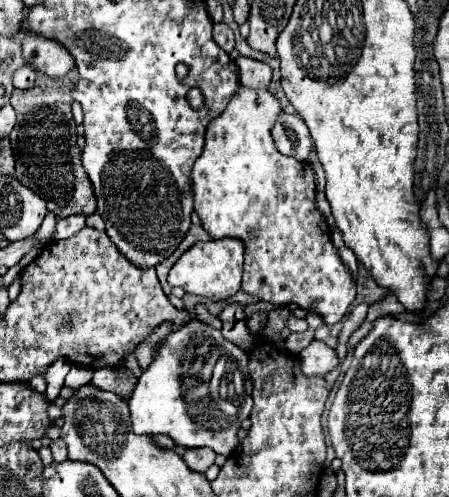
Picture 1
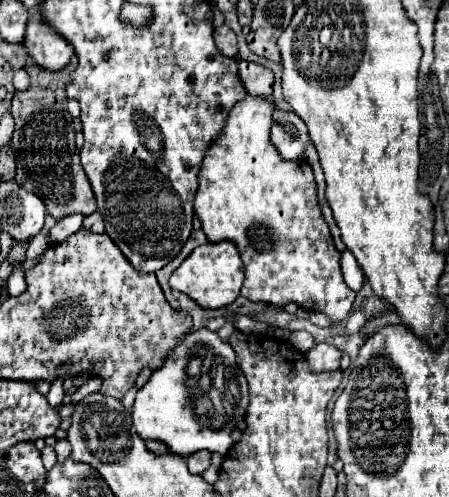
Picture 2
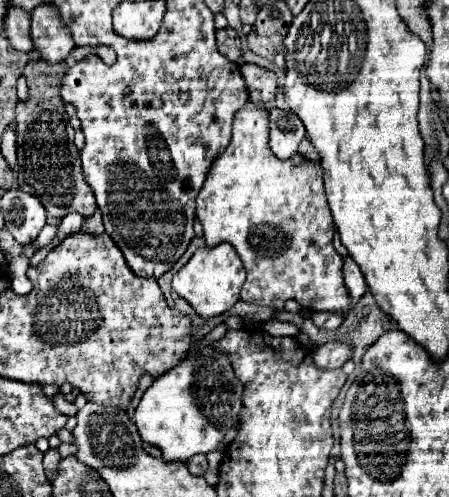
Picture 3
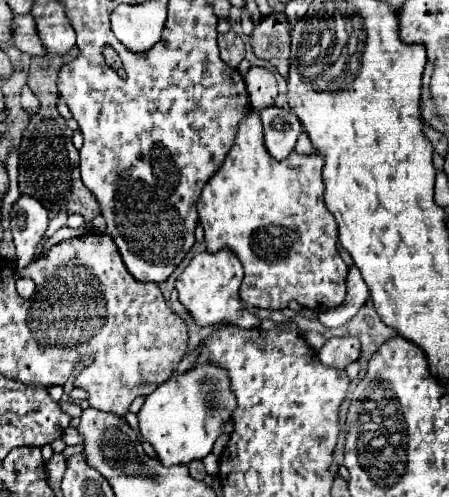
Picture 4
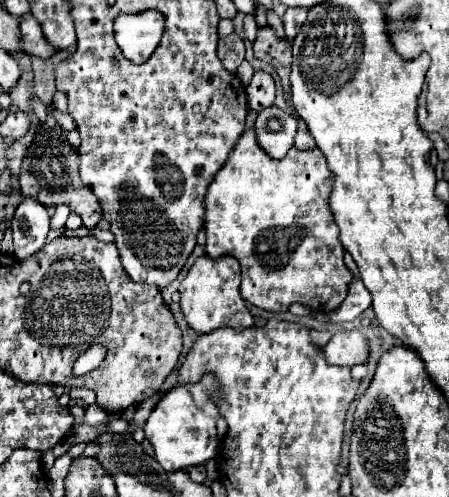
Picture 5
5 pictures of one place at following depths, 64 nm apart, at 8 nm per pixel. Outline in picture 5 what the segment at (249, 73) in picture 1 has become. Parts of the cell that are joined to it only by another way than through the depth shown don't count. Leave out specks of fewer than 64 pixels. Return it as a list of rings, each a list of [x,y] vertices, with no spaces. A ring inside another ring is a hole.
[[[264,70],[254,72],[250,84],[246,86],[246,94],[248,94],[250,108],[256,110],[256,112],[272,106],[274,104],[274,98],[276,98],[274,78],[268,72],[264,72]]]

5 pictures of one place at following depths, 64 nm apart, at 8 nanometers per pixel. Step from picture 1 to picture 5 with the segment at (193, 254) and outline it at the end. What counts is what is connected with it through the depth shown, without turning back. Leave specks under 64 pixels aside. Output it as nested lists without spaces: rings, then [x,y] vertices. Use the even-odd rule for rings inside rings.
[[[206,254],[196,258],[188,274],[184,276],[180,292],[180,308],[190,328],[198,334],[208,334],[222,326],[254,326],[254,316],[248,312],[246,302],[240,298],[240,264],[232,256],[208,258]]]

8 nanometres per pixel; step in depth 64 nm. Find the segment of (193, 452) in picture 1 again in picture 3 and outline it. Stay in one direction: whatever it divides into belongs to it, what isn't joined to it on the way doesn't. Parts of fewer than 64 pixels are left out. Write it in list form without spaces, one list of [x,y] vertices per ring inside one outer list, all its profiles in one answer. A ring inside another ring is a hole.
[[[196,454],[196,456],[192,456],[186,464],[188,464],[188,470],[190,470],[194,476],[202,476],[202,474],[208,470],[206,454]]]

